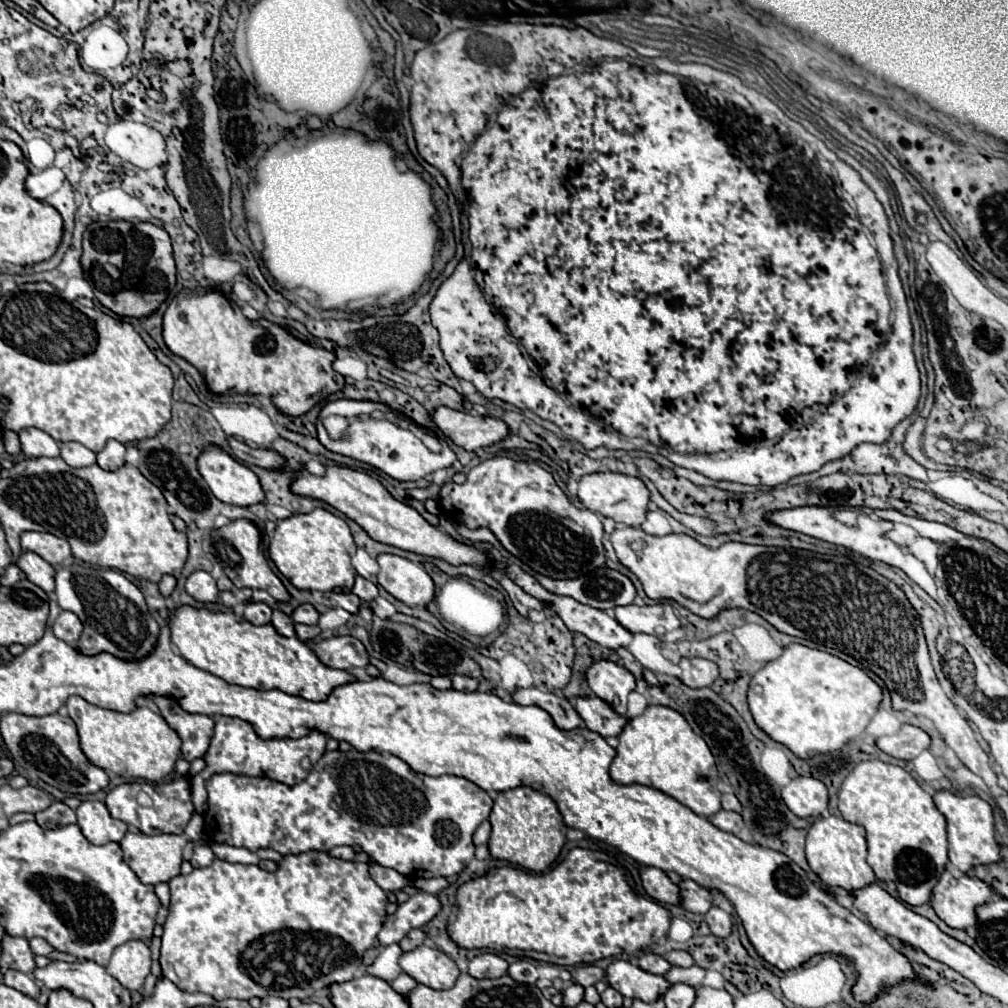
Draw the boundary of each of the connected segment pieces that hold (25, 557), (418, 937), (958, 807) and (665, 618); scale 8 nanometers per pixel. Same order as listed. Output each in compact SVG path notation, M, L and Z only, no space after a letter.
M21 552L15 564L25 572L25 576L33 584L43 588L45 592L53 592L53 588L55 588L55 568L49 562L45 562L41 556L37 556L35 552Z
M413 928L401 942L399 942L399 946L401 946L401 950L403 952L409 952L409 950L413 950L413 948L417 948L417 946L421 946L423 944L423 940L425 940L425 934L423 934L423 930L421 928Z
M939 790L933 796L935 806L939 812L947 818L947 844L949 844L949 860L953 866L957 866L961 872L971 870L977 864L989 864L989 862L999 862L999 842L995 840L995 826L993 826L993 814L991 806L971 794L971 796L961 796L949 790Z
M659 602L653 606L617 606L615 618L621 626L625 626L629 632L637 634L653 634L653 636L665 636L667 632L673 632L681 628L681 620L667 602Z

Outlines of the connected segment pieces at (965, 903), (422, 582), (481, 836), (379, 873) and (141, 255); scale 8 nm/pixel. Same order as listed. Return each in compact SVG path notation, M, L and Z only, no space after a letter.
M945 870L931 892L931 906L947 926L971 928L977 924L975 908L987 904L993 896L997 896L997 892L993 892L989 882L967 874L955 878Z
M395 554L377 556L377 564L381 566L377 574L379 584L403 604L425 606L429 600L433 600L433 580L419 564L413 564L411 560Z
M485 820L485 822L477 828L477 832L475 832L475 836L473 836L473 842L475 842L477 846L487 844L489 836L491 836L491 822L489 822L489 820Z
M371 864L369 866L369 874L373 876L373 880L383 888L383 890L391 890L391 892L395 892L395 890L403 890L405 886L409 886L411 884L411 880L407 878L407 876L401 876L397 870L393 870L393 868L385 868L385 866L381 866L381 864Z
M93 222L83 234L81 264L95 298L121 318L145 318L159 310L175 288L177 266L169 234L147 222Z

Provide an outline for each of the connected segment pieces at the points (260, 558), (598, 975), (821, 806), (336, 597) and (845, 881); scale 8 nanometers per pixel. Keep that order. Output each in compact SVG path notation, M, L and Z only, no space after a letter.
M231 520L227 526L217 528L211 536L211 546L215 550L217 562L221 564L223 572L231 578L237 588L261 588L267 590L275 600L287 602L291 596L277 574L271 570L263 550L261 550L261 534L257 526L249 520Z
M581 966L575 970L575 982L583 984L583 986L593 986L597 984L599 980L605 978L605 970L599 968L599 966Z
M797 776L787 786L783 786L781 796L787 808L799 818L819 816L823 810L827 810L829 802L825 784L821 780L805 776Z
M327 592L327 596L331 598L331 606L341 606L341 608L345 608L347 612L351 612L351 614L357 614L359 612L359 606L361 606L361 600L359 600L359 596L355 596L355 594L351 594L351 592Z
M841 816L819 818L807 832L807 846L805 846L807 862L811 870L831 888L841 886L845 890L865 888L865 884L875 884L875 872L865 862L867 844L865 844L865 828L859 824L851 824Z

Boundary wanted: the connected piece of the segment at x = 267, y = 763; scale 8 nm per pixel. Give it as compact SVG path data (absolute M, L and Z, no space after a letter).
M213 716L215 720L215 730L213 730L213 738L211 738L211 746L205 754L205 762L207 768L203 772L199 772L193 780L191 780L191 800L195 804L195 812L203 814L205 812L205 804L203 804L203 782L213 774L213 772L239 772L239 774L247 774L247 776L269 776L273 780L279 780L283 784L299 784L309 770L301 768L301 760L305 756L309 756L311 764L315 764L323 752L325 752L325 742L327 736L321 732L311 732L305 738L275 738L275 740L261 740L253 726L245 720L239 718L229 718L229 716Z

